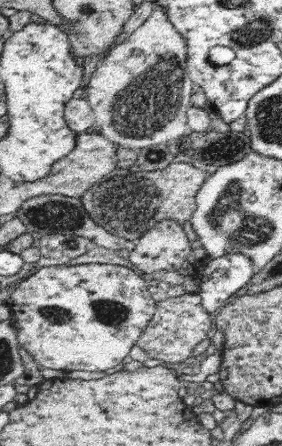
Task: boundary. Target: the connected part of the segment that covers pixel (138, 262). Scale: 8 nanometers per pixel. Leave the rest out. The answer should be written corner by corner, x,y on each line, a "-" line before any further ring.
174,220
157,222
135,240
137,248
131,251
131,264
150,277
157,270
182,271
181,264
189,258
193,245
187,239
183,227

